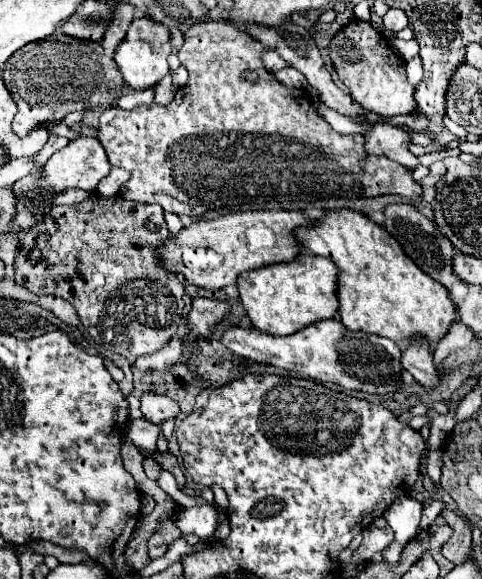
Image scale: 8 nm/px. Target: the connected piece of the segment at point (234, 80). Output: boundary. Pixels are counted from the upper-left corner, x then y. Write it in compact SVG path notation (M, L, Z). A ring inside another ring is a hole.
M216 21L216 23L198 23L194 27L190 27L184 33L184 45L178 51L180 63L188 69L188 83L184 87L178 89L174 101L166 107L160 105L138 105L132 111L120 109L120 107L110 107L106 111L102 111L100 115L100 127L98 127L98 141L104 145L108 161L112 165L124 167L126 171L130 171L130 181L120 189L124 199L130 201L140 201L140 203L158 203L162 205L164 211L172 211L176 215L190 215L190 217L208 217L208 215L222 215L222 213L212 213L218 209L228 209L228 211L264 211L264 209L282 209L282 203L298 203L298 201L320 201L320 199L354 199L354 197L374 197L374 177L394 177L400 179L404 183L404 197L414 197L422 193L420 183L416 183L412 179L412 171L390 161L384 157L376 157L376 155L366 155L362 149L362 135L340 135L334 129L330 129L330 125L316 113L316 109L312 107L312 99L308 95L308 91L298 91L294 87L286 87L282 83L278 83L272 73L268 73L264 69L262 63L262 53L266 51L266 47L262 47L260 41L252 39L248 33ZM244 71L256 71L258 73L258 81L250 83L242 77Z

